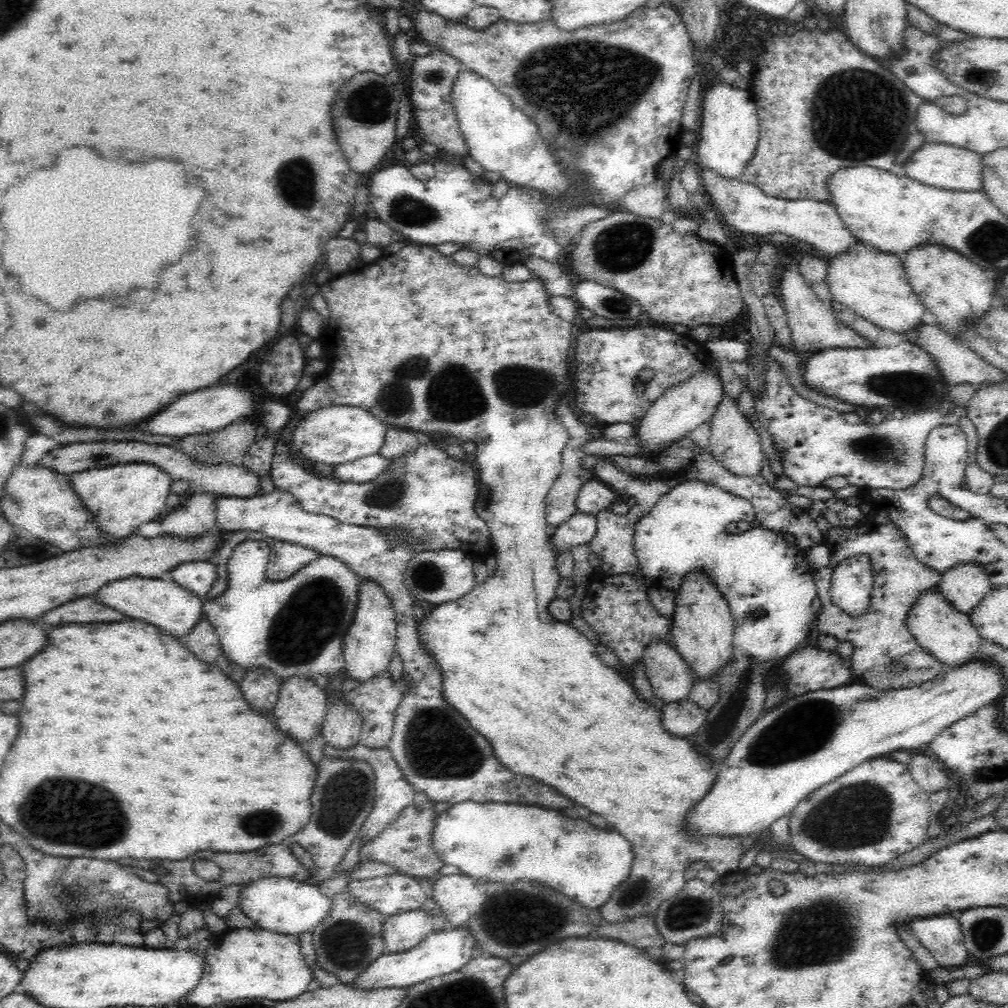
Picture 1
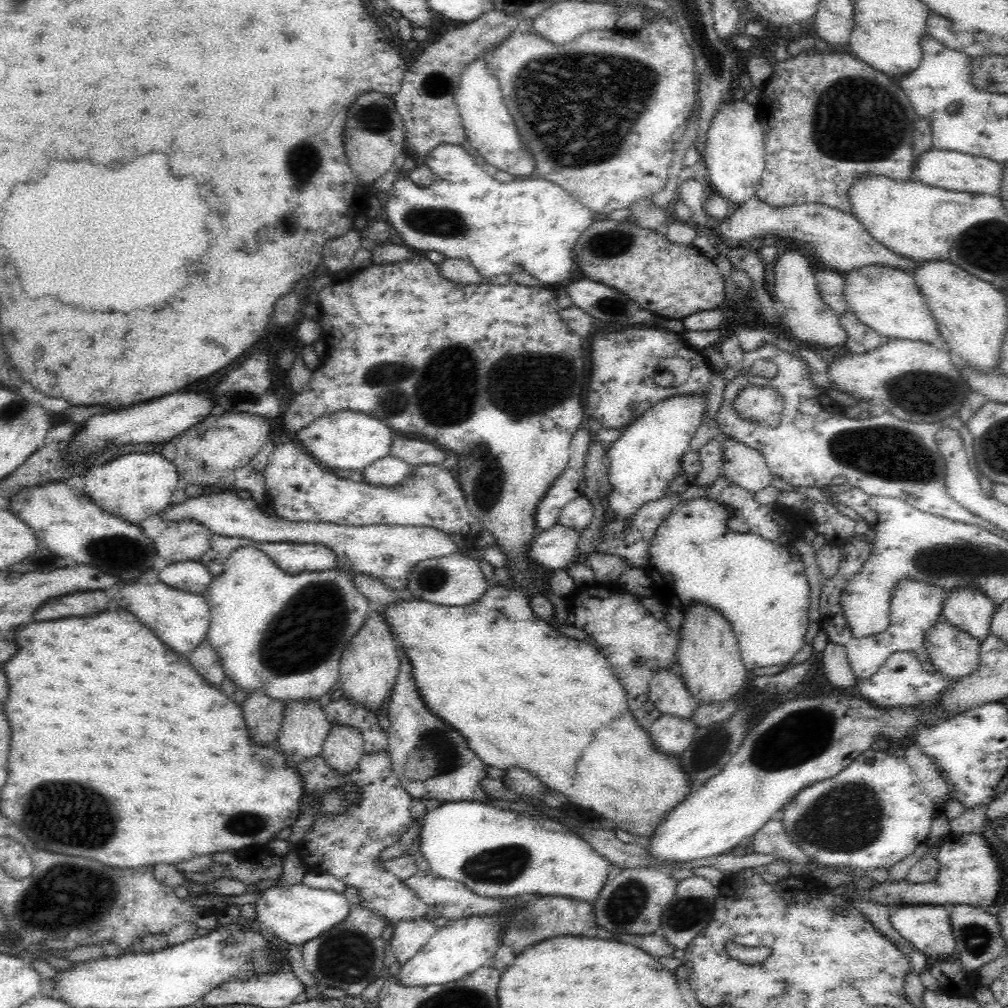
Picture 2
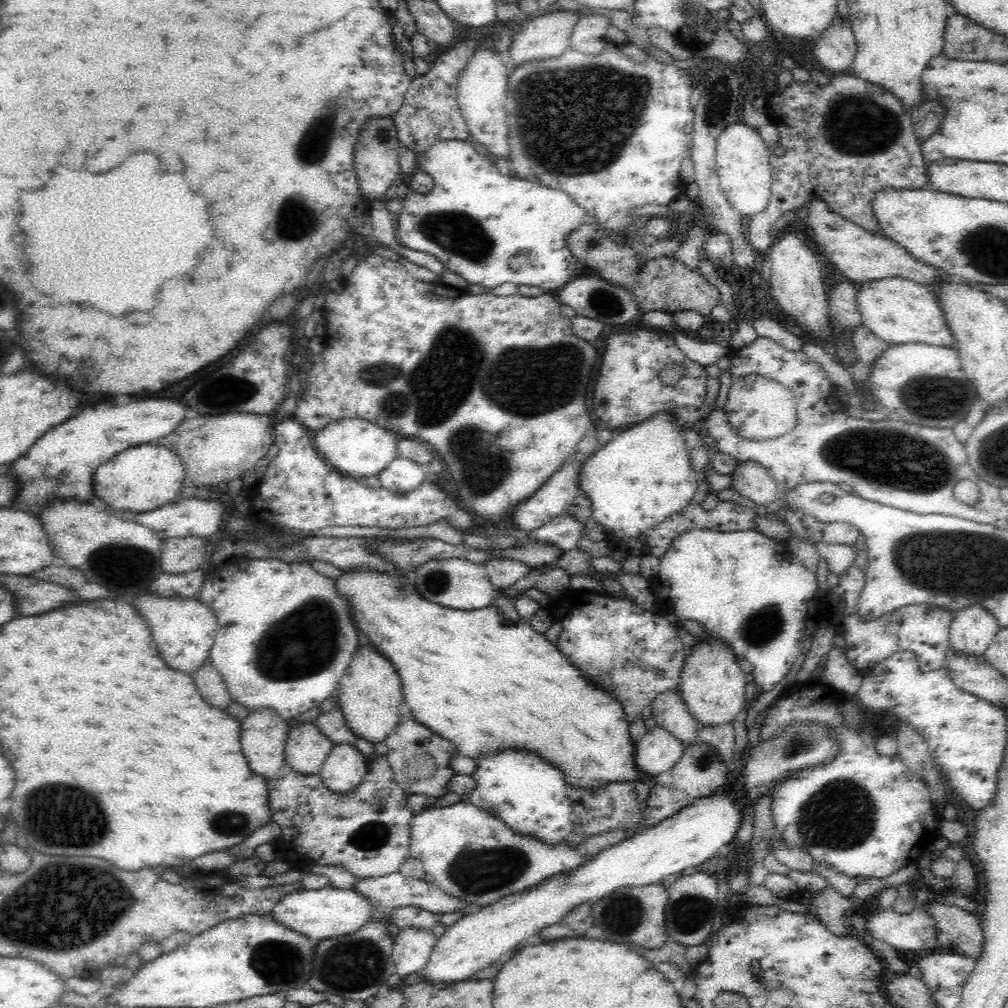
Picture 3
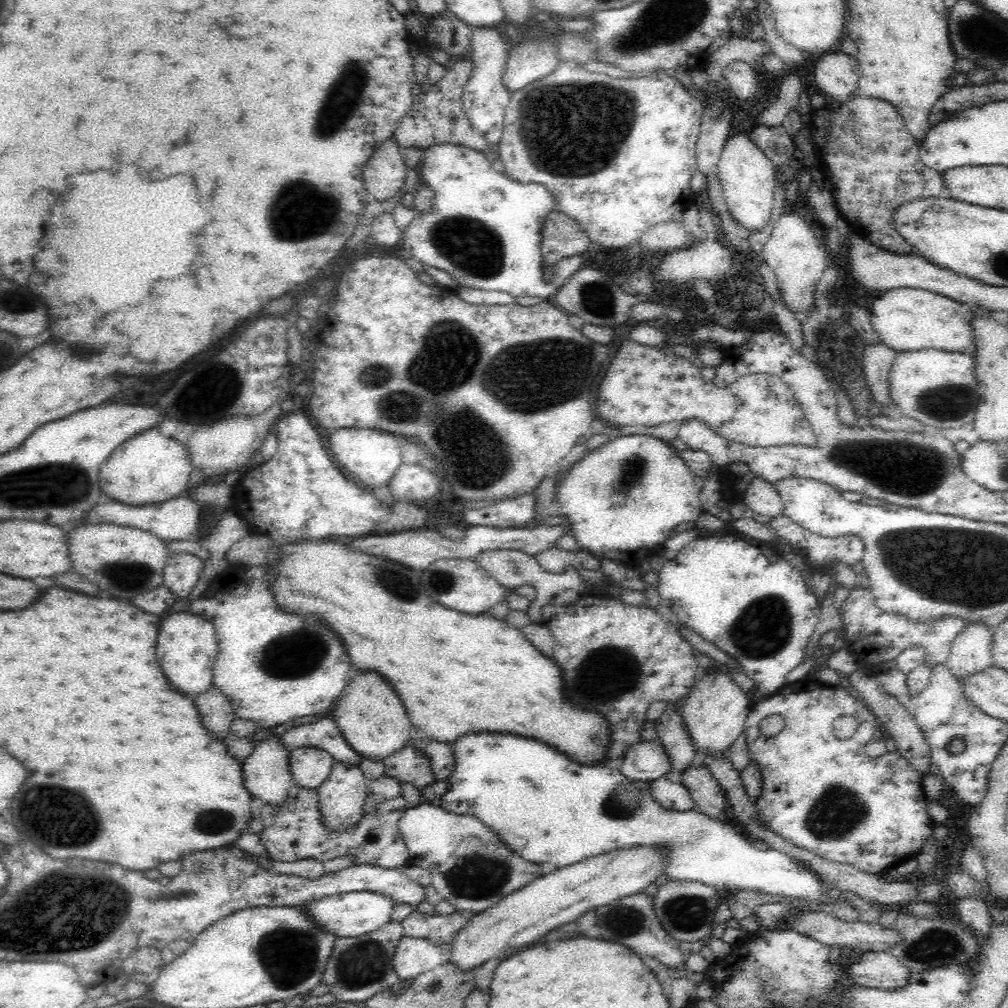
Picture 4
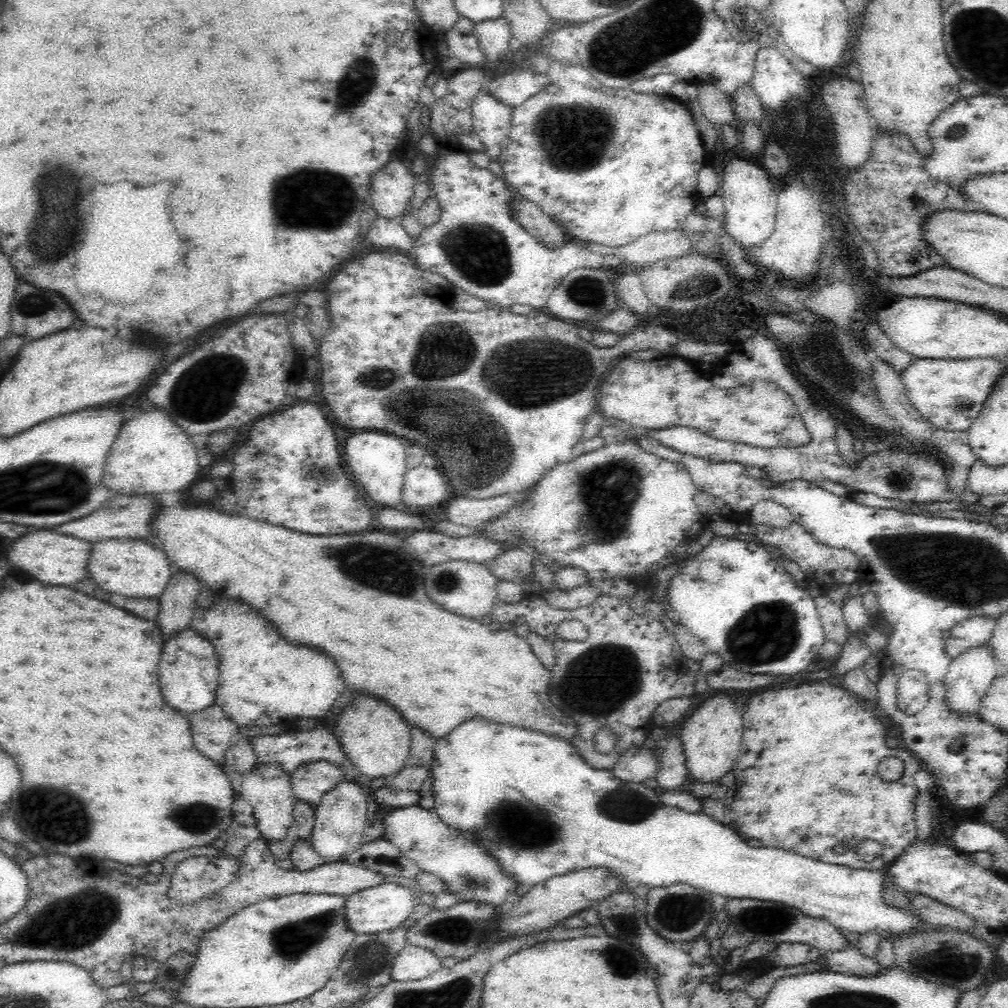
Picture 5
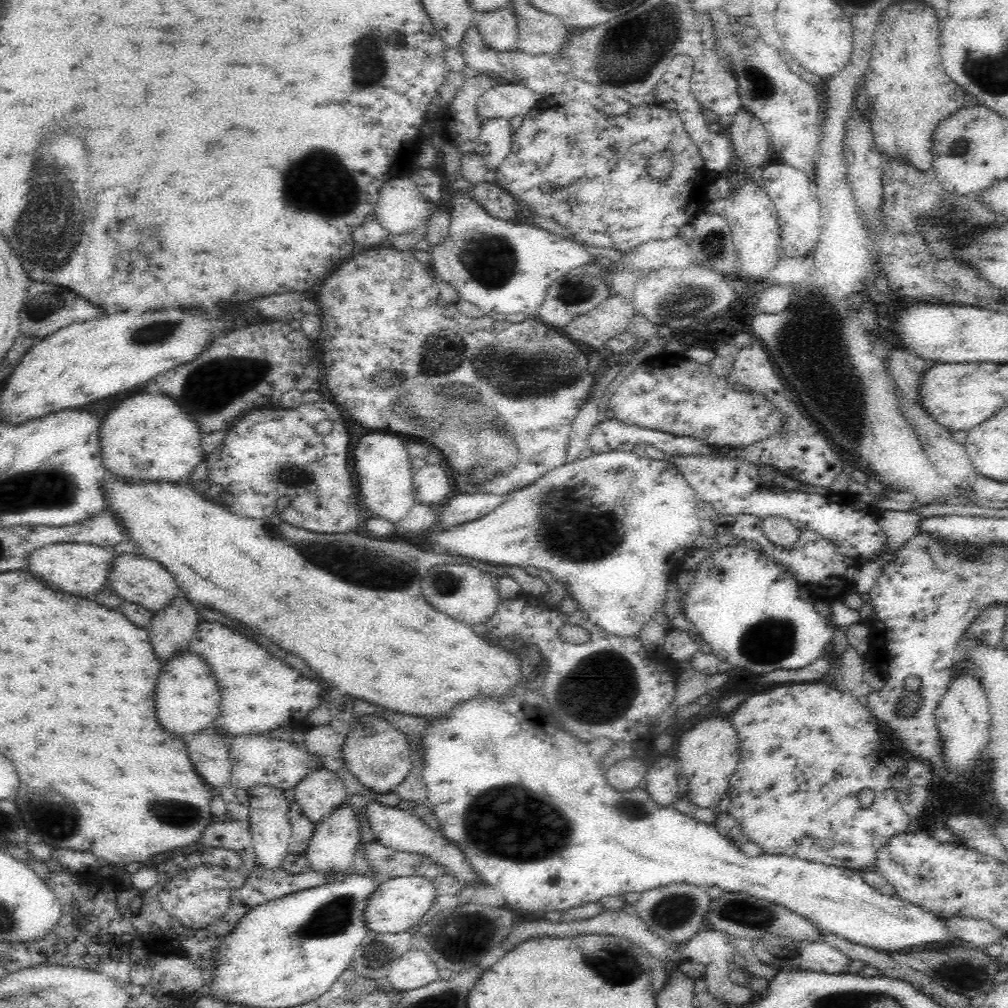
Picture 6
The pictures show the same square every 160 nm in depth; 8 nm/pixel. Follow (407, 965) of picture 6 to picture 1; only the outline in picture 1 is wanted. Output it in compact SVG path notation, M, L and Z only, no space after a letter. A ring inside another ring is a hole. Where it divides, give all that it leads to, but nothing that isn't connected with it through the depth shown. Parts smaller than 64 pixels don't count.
M421 909L396 913L385 919L382 936L384 953L401 953L418 946L434 931L433 913Z

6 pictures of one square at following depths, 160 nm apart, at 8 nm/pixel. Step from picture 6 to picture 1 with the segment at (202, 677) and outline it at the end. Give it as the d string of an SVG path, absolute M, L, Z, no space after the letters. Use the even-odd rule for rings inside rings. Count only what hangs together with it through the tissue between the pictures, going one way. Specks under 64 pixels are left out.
M136 577L110 582L106 588L102 588L96 594L96 598L98 598L98 602L102 602L118 612L124 612L124 614L144 620L144 622L150 622L158 630L177 639L184 638L192 632L194 626L204 617L204 600L166 577Z

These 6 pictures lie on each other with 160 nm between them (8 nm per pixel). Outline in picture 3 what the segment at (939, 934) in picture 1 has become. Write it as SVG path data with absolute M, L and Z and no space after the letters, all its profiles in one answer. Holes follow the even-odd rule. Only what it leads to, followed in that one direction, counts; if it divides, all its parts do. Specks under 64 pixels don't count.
M917 906L909 913L898 913L892 908L876 910L865 920L864 933L904 953L936 946L940 940L936 937L934 928L932 915Z

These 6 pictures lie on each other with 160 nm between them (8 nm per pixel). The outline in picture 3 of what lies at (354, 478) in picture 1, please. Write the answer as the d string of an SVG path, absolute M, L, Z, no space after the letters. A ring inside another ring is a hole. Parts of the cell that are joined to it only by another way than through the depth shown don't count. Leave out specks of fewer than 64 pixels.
M396 457L379 474L382 487L392 492L408 492L420 486L428 474L426 468L410 459Z

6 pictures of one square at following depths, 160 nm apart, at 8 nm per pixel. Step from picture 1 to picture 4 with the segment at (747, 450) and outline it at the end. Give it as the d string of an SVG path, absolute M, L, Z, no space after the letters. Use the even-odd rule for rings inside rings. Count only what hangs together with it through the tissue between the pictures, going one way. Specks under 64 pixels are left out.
M760 477L754 478L747 486L742 501L754 511L756 517L765 521L785 514L784 503L776 487Z

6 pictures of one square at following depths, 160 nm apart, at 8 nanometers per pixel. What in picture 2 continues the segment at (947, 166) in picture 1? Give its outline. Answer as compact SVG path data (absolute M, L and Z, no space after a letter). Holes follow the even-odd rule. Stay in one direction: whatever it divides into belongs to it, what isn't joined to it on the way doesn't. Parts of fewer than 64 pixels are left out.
M931 149L918 156L913 170L913 180L946 191L1000 196L1000 186L1004 182L1003 164L970 154Z

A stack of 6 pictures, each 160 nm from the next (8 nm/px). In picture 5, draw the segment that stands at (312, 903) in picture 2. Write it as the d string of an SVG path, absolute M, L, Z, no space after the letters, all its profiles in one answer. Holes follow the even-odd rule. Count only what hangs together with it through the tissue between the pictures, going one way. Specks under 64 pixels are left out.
M387 879L378 886L365 888L351 894L345 904L347 926L357 934L378 934L401 927L404 920L414 912L414 884L397 879Z

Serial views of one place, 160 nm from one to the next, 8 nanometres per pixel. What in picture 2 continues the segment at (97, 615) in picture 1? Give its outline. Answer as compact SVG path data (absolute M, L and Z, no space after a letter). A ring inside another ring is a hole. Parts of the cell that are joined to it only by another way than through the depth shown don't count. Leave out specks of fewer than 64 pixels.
M102 590L96 592L78 592L60 596L52 602L46 602L46 606L40 606L36 614L32 614L32 620L54 620L54 618L66 618L66 616L88 616L94 608L108 608L108 600Z

